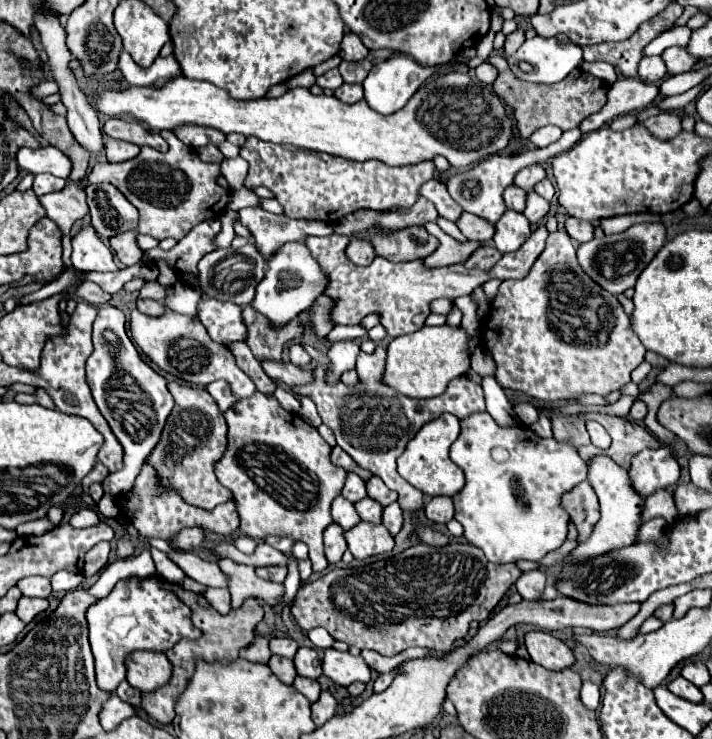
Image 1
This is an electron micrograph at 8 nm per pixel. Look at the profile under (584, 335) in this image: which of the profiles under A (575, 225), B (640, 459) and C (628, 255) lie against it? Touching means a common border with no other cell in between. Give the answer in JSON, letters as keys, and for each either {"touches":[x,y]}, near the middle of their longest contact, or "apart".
{"A":{"touches":[567,233]},"B":"apart","C":{"touches":[590,276]}}

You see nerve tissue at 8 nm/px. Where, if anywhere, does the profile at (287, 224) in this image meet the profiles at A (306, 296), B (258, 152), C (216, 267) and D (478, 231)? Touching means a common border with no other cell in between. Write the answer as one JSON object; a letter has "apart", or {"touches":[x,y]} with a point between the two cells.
{"A":{"touches":[282,247]},"B":{"touches":[307,219]},"C":{"touches":[258,250]},"D":"apart"}

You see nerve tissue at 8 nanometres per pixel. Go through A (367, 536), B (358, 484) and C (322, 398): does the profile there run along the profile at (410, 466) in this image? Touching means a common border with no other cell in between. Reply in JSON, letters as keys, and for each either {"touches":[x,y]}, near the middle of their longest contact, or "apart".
{"A":"apart","B":"apart","C":{"touches":[408,442]}}

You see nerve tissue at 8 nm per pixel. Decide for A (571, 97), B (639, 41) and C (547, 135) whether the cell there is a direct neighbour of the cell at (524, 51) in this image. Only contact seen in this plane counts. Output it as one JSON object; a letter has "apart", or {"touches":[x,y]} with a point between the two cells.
{"A":{"touches":[536,82]},"B":{"touches":[582,53]},"C":"apart"}

